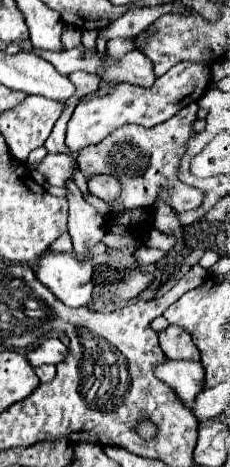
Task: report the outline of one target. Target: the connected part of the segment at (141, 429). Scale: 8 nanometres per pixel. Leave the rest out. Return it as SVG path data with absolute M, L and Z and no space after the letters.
M148 419L134 423L134 429L138 429L138 435L142 439L154 439L154 433L158 433L158 427L154 427L154 423L150 423Z

